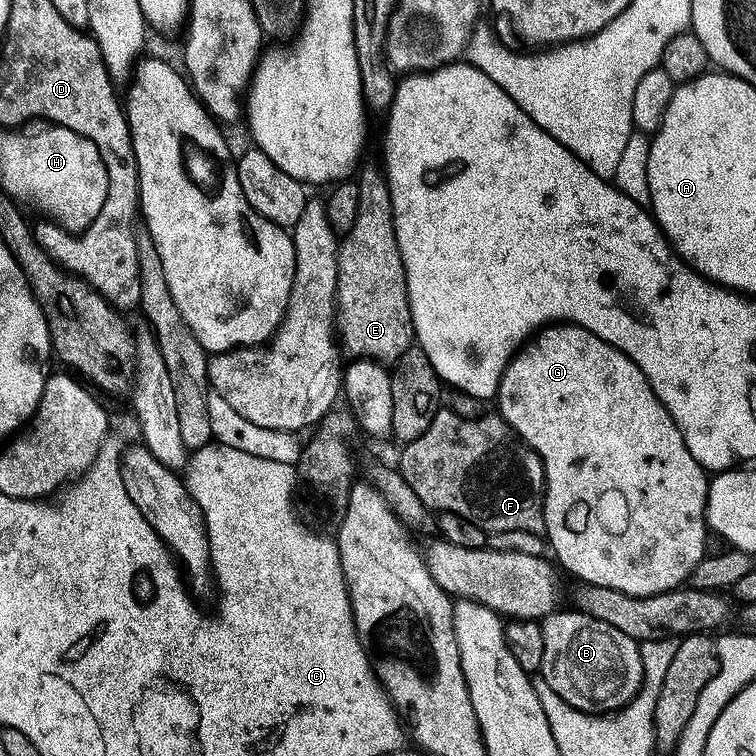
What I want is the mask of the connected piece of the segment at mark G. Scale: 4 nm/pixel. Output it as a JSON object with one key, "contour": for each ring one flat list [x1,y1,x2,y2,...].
{"contour":[[556,322,545,327,531,342,525,343,521,351,508,361,504,377,500,383,498,414,507,422,516,435,540,456,544,467,544,532,546,544,561,569,573,572,577,581,606,586,610,590,618,590,631,596,653,596,663,592,679,589,691,577,692,571,699,566,706,555,704,543,710,537,710,529,705,521,706,502,708,501,709,473,690,454,674,418,662,406,662,402,654,394,646,374,622,350,618,350,610,342,598,338,598,334,590,334,577,324]]}

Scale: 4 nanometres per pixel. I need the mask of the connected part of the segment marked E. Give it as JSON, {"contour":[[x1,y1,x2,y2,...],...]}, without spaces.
{"contour":[[366,164,359,169,355,181,358,186,358,214,354,217,354,226,343,233,338,250,334,327,339,343,347,355,349,352,349,357,379,360,388,366,391,360,392,363,399,361,413,347,414,333,402,254,392,225,388,179,377,165,375,168]]}

